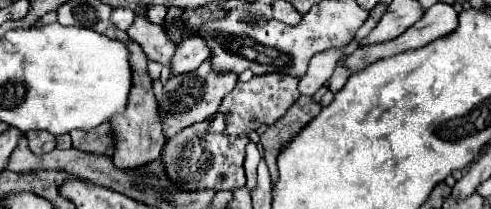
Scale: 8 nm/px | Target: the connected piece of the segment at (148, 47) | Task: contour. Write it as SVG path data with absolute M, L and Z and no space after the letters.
M135 16L135 22L129 26L127 34L141 44L141 48L145 50L145 54L149 56L149 60L161 62L163 66L171 68L171 60L175 56L175 48L177 44L163 32L163 26L149 22L147 18L139 18Z

